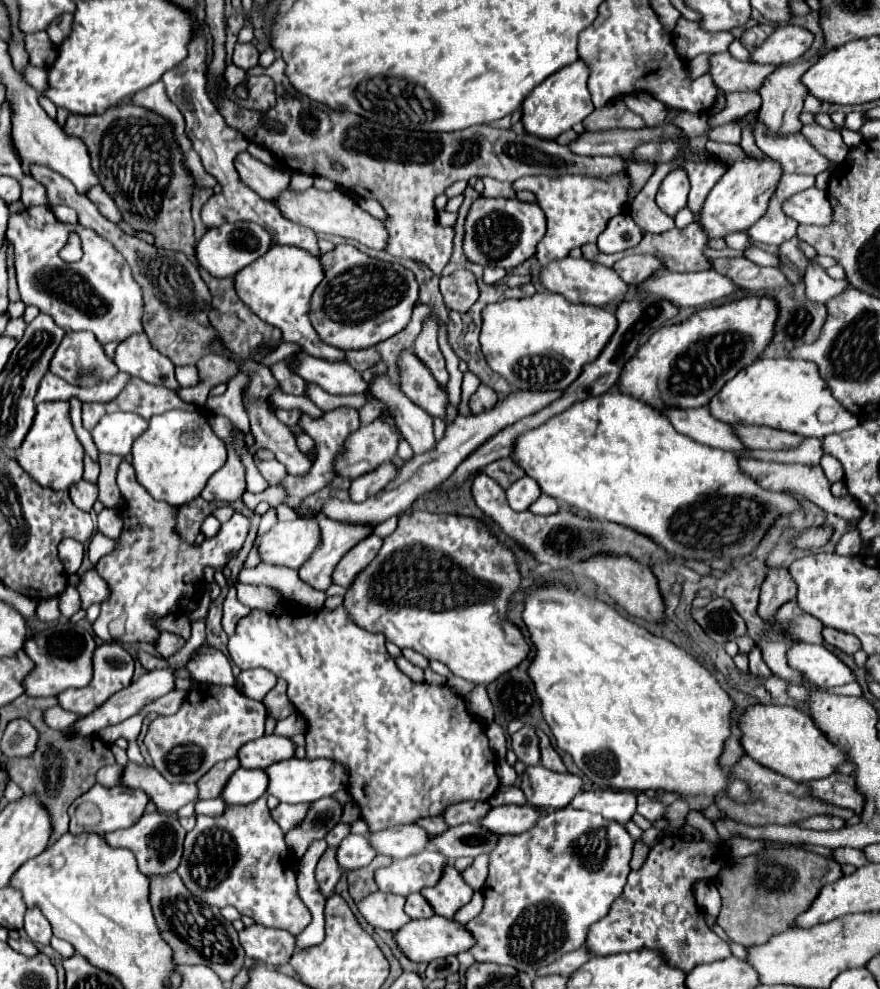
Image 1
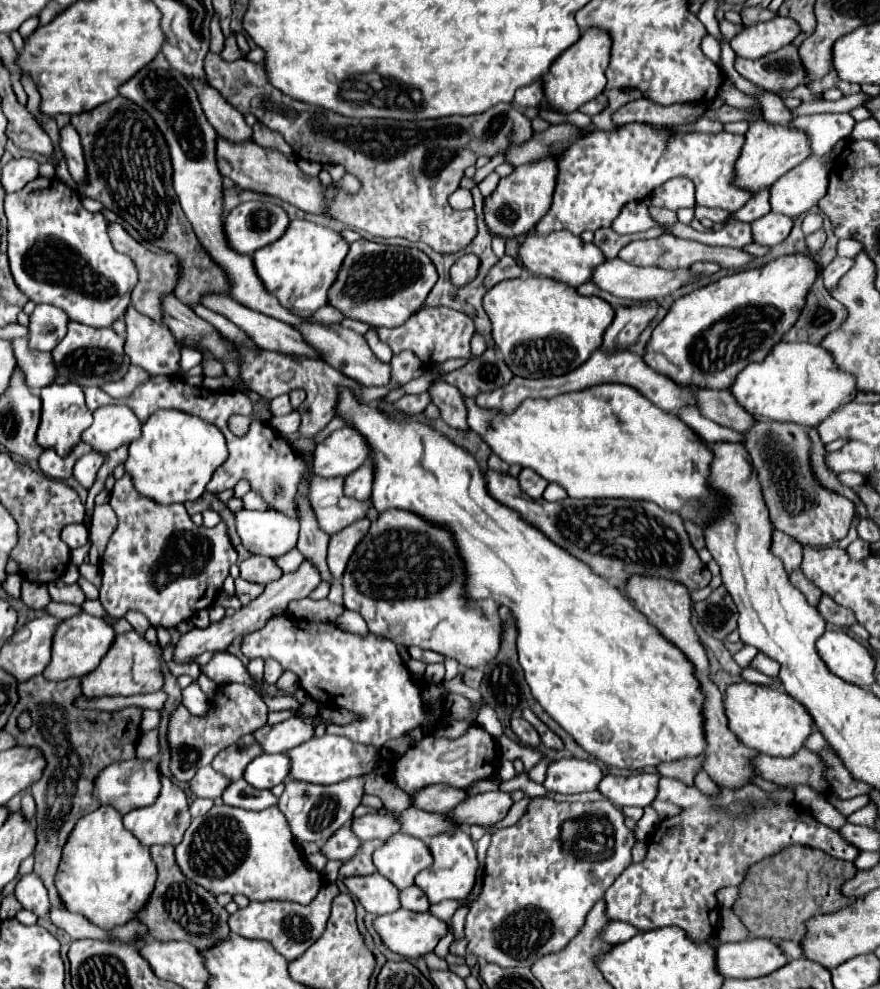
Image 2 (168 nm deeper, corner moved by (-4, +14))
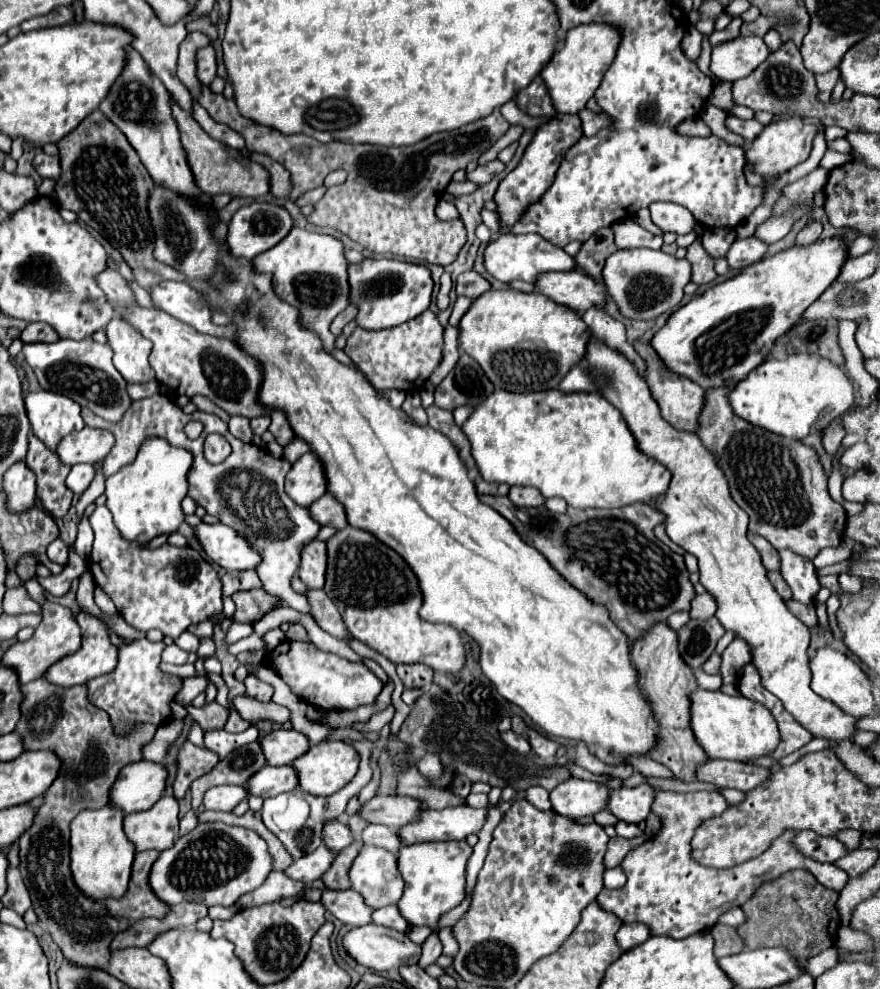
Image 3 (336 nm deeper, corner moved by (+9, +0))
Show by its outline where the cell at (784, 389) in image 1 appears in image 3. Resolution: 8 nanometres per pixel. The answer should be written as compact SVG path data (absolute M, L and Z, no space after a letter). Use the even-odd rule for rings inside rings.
M789 354L787 358L767 358L761 366L757 366L741 384L737 384L729 392L729 404L733 412L747 420L753 426L761 426L763 430L769 430L773 434L785 436L785 438L805 438L811 432L821 432L829 422L839 418L849 410L853 404L853 386L845 374L845 370L817 354Z

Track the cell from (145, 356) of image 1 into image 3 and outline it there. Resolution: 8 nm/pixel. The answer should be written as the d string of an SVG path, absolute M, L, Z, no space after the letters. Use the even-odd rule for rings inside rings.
M113 318L107 324L109 346L113 348L115 368L127 382L147 382L155 380L153 368L149 364L151 342L143 338L129 322Z

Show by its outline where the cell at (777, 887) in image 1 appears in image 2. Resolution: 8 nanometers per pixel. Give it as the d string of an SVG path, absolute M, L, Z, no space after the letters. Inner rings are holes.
M790 846L780 854L754 864L740 884L740 898L734 904L736 916L758 938L780 938L796 944L806 936L806 922L818 914L832 914L850 904L842 894L842 884L854 878L856 866L830 858L822 850Z

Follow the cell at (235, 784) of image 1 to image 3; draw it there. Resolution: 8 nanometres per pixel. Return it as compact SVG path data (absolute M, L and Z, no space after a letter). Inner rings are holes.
M265 766L249 778L247 788L251 796L277 796L297 788L297 772L291 766Z

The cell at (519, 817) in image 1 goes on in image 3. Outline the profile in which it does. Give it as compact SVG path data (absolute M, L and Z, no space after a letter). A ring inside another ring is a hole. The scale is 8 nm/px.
M467 804L457 808L421 812L421 820L399 828L403 844L431 842L431 840L465 840L469 834L477 834L487 820L487 810L471 808Z

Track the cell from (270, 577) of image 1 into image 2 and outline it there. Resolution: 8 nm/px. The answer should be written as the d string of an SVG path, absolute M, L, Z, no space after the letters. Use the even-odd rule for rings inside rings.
M294 548L294 550L290 550L288 554L276 558L276 562L278 562L278 566L280 566L284 572L292 572L292 570L298 570L298 566L304 562L304 558L302 558L302 554Z

